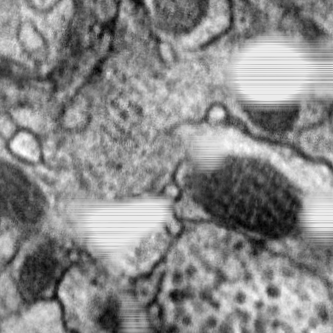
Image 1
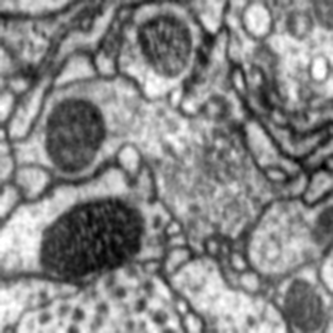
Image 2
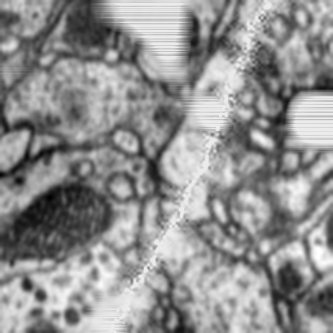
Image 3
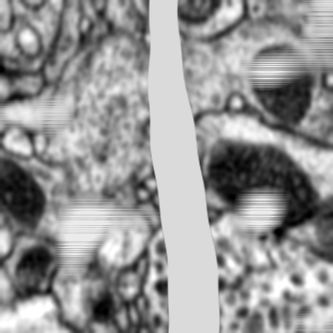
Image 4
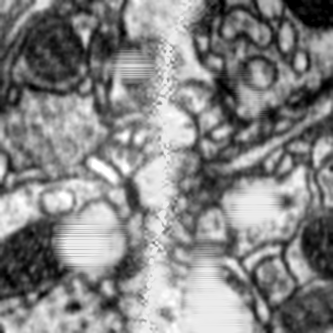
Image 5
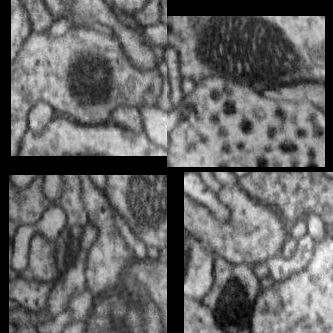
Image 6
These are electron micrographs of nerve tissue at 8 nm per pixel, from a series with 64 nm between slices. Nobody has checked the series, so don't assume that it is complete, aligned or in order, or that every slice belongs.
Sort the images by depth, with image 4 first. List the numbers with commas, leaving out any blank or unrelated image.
4, 1, 2, 6, 3, 5

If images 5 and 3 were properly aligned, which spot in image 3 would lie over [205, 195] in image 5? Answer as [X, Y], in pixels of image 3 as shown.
[230, 174]

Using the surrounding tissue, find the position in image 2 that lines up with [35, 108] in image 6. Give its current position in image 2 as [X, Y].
[133, 153]

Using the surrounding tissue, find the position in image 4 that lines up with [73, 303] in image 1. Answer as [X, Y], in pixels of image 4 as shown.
[67, 296]

